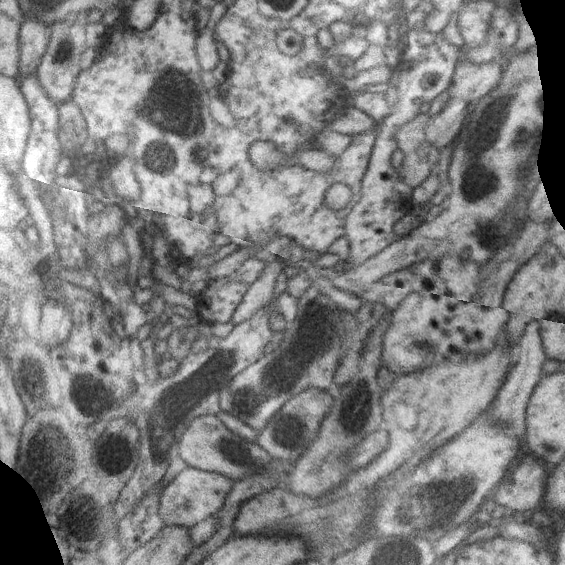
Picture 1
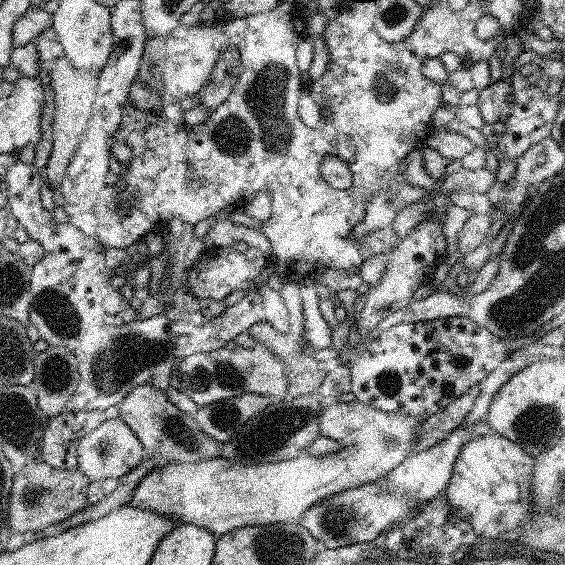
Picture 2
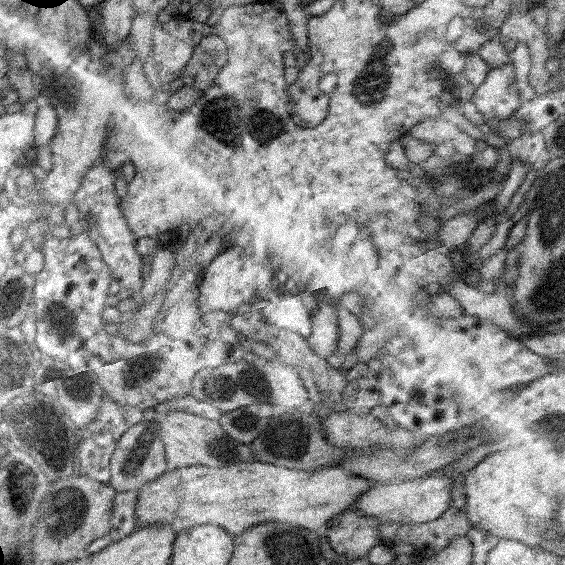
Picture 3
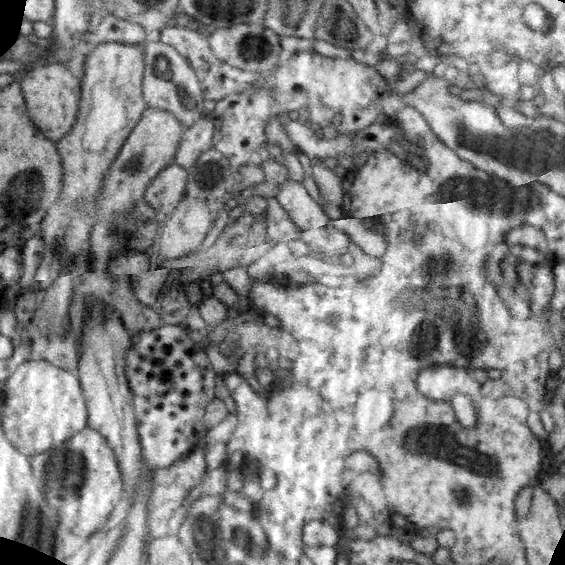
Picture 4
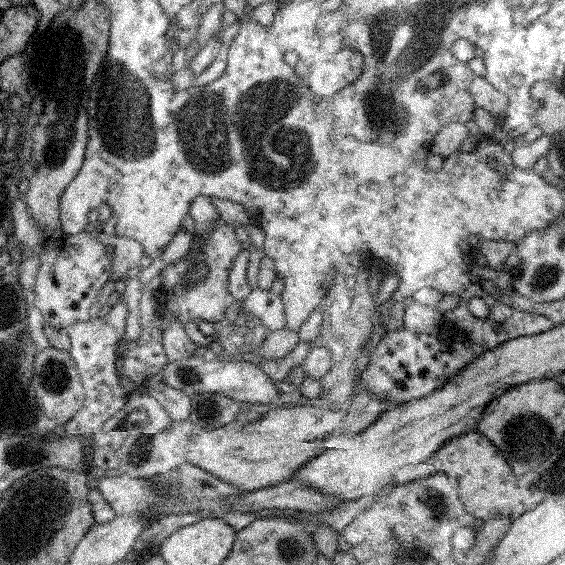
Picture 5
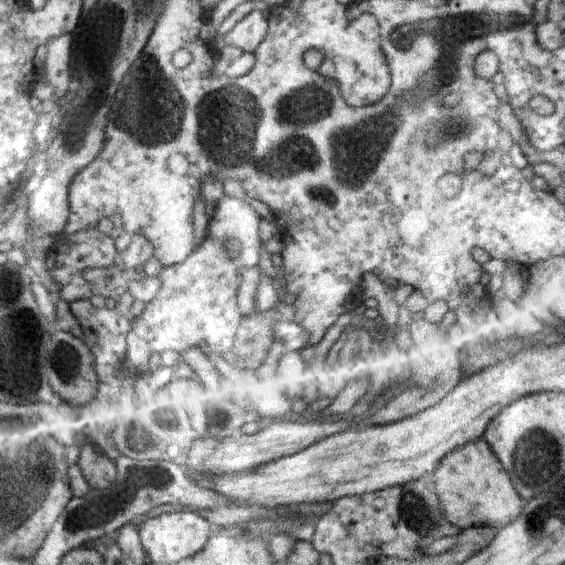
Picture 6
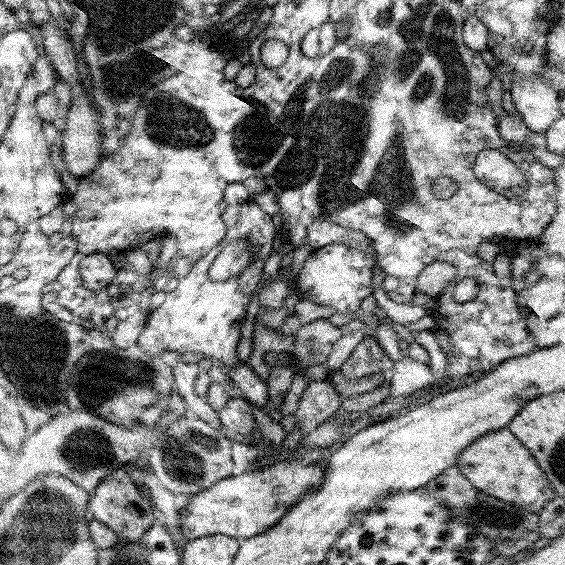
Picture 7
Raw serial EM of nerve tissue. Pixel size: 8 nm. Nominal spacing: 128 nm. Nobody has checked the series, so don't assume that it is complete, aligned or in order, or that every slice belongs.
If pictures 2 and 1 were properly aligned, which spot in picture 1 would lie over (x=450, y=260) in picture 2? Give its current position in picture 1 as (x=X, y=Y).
(x=415, y=193)

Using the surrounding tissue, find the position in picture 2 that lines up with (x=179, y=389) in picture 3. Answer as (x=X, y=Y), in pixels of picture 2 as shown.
(x=158, y=380)

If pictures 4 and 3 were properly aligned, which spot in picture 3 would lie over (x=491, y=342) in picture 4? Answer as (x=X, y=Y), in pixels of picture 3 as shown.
(x=256, y=67)

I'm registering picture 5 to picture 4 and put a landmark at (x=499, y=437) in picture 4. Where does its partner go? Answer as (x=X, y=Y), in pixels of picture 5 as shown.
(x=350, y=35)

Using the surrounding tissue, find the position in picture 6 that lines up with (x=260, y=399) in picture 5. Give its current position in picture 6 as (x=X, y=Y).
(x=272, y=409)

